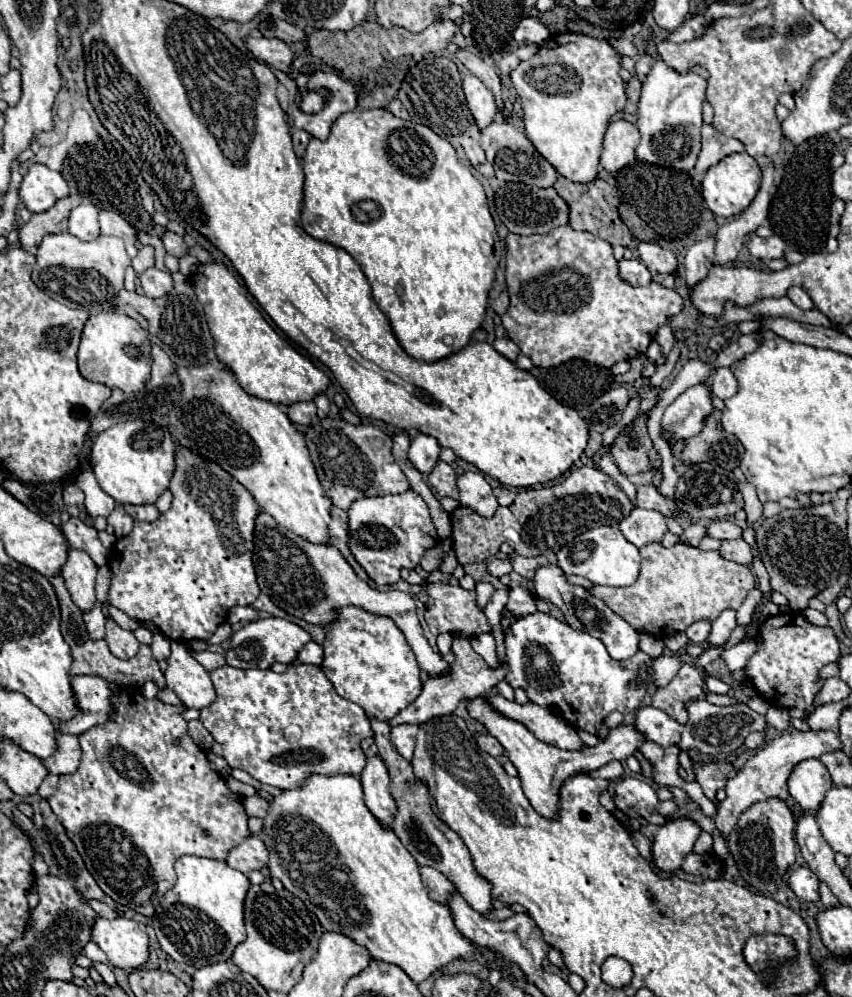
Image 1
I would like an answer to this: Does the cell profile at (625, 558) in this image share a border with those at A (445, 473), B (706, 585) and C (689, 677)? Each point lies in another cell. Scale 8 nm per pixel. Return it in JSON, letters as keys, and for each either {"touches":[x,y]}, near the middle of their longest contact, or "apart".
{"A":"apart","B":{"touches":[629,584]},"C":"apart"}

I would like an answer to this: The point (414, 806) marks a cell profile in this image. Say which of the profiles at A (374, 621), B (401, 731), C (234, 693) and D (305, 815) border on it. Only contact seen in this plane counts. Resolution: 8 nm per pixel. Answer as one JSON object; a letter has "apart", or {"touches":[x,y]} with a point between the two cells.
{"A":{"touches":[379,720]},"B":{"touches":[394,746]},"C":{"touches":[372,728]},"D":{"touches":[404,847]}}

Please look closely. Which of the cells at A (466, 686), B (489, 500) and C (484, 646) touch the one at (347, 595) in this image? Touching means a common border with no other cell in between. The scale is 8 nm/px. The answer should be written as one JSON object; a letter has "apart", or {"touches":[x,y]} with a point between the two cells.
{"A":{"touches":[442,673]},"B":"apart","C":"apart"}

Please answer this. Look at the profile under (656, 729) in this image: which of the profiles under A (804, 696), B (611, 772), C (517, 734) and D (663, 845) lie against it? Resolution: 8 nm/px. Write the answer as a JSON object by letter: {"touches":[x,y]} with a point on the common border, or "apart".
{"A":"apart","B":"apart","C":{"touches":[637,730]},"D":"apart"}

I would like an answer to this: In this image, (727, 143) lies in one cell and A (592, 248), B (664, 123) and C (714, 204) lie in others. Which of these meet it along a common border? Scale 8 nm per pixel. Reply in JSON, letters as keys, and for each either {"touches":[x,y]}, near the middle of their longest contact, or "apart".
{"A":"apart","B":{"touches":[700,149]},"C":{"touches":[720,160]}}

